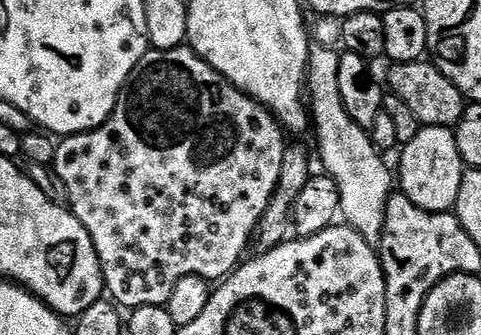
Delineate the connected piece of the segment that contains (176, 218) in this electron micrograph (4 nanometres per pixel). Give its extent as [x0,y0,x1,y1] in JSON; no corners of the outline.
[53,46,285,310]

